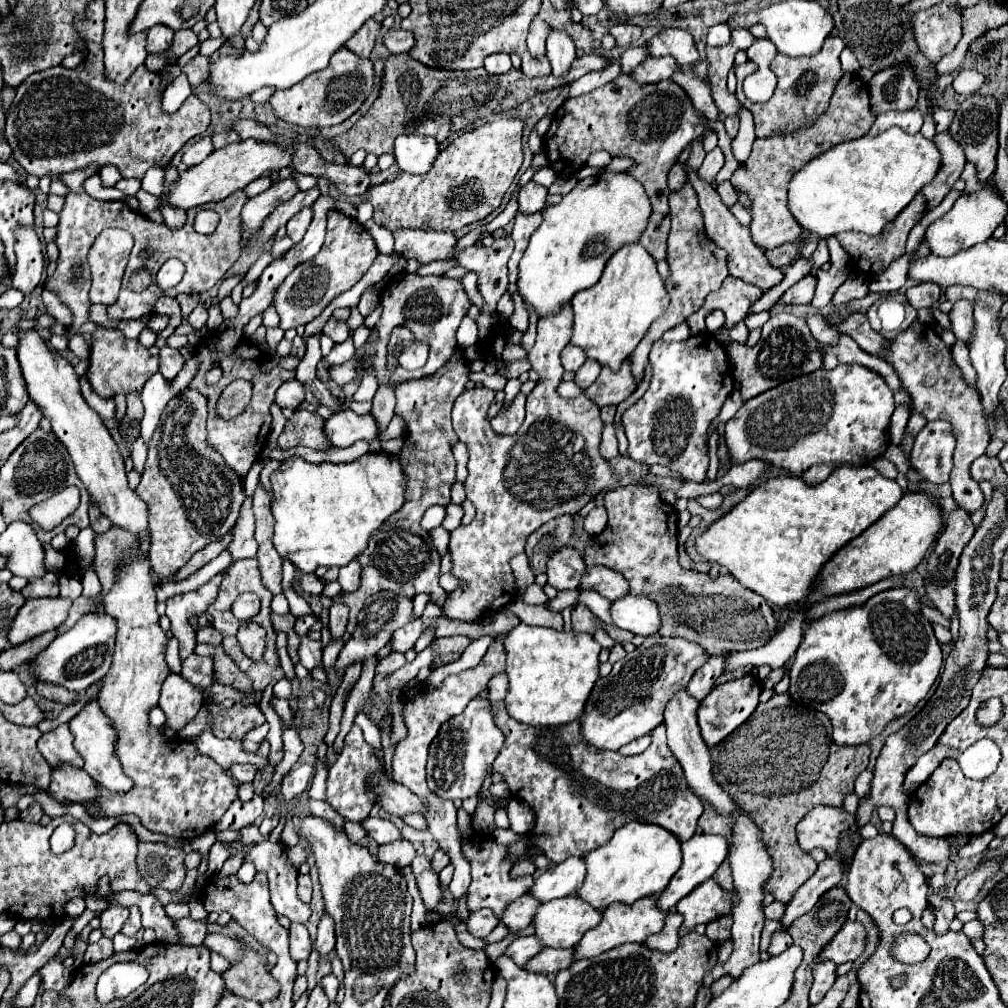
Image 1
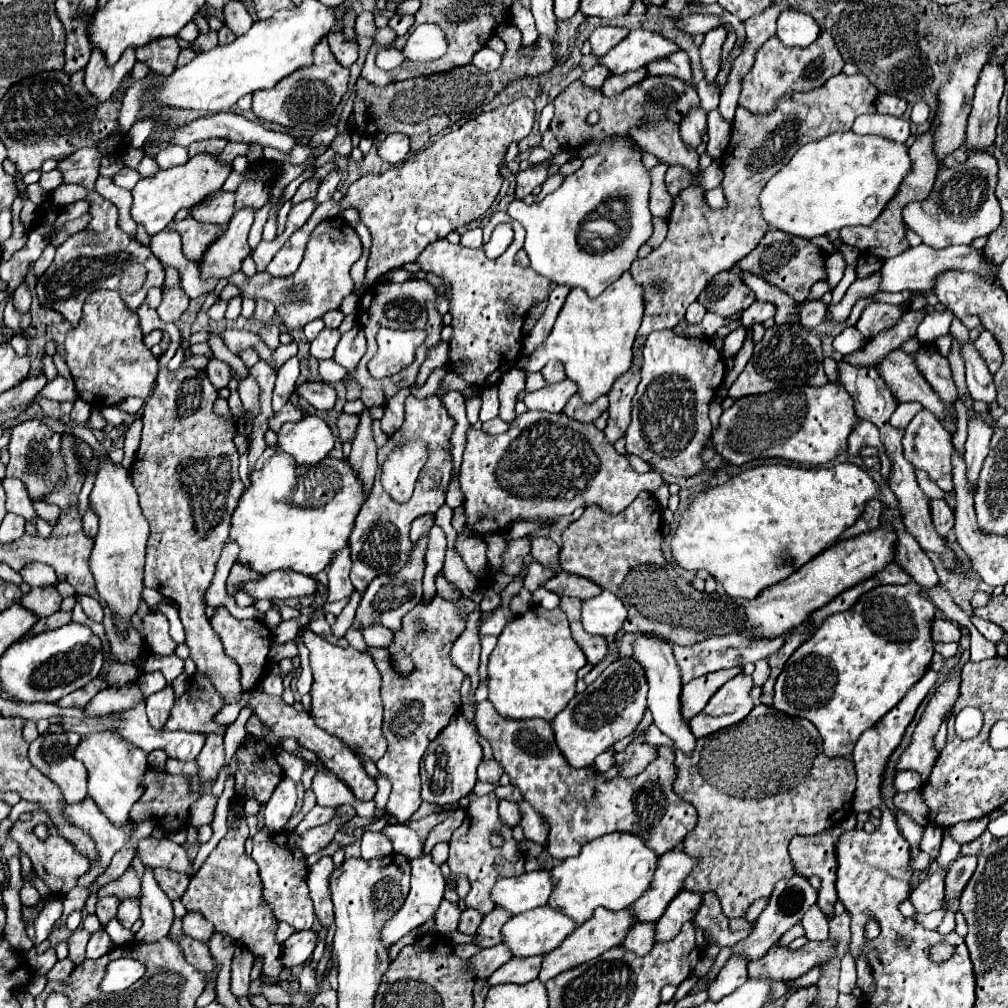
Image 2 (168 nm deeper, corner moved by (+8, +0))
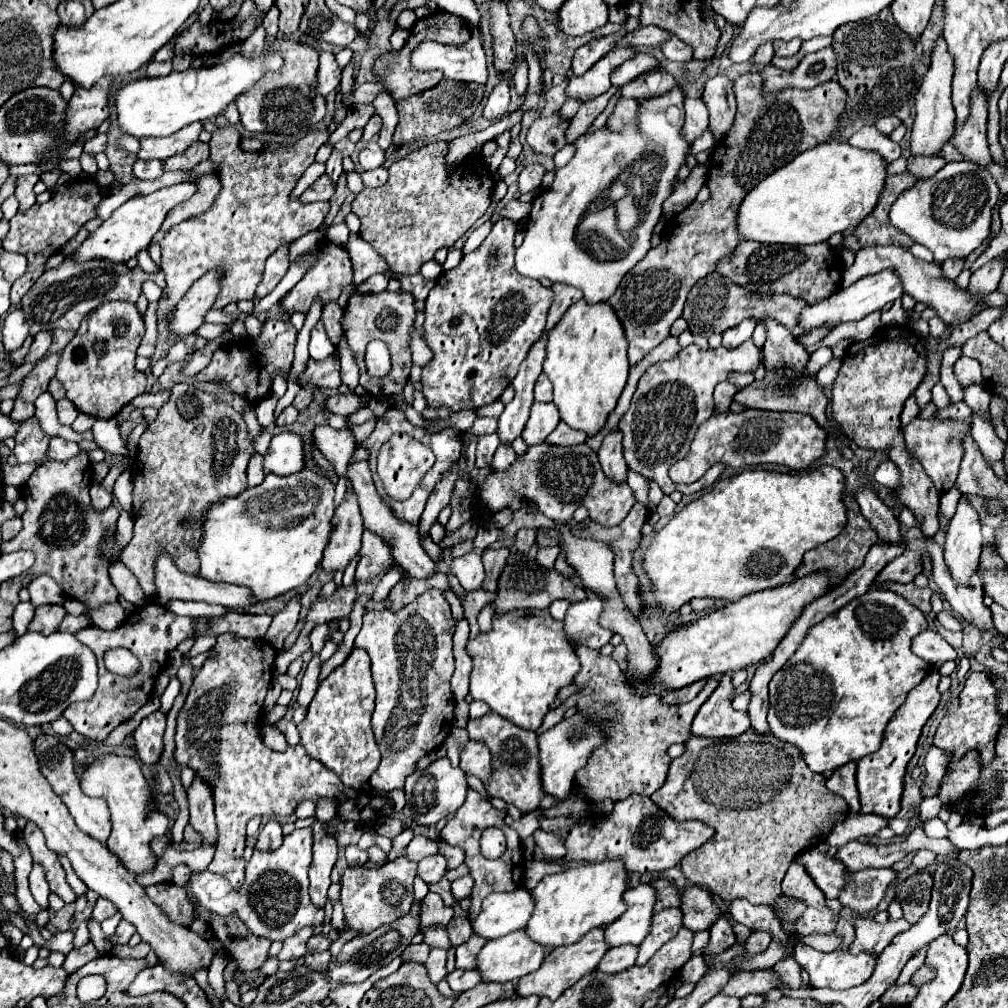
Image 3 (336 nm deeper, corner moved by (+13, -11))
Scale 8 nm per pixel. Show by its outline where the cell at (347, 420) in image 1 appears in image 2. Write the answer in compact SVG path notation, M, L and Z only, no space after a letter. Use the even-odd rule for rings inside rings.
M308 415L298 423L284 423L278 431L278 447L284 453L272 455L260 471L254 471L250 475L250 487L242 493L232 513L232 527L226 543L238 543L240 553L236 557L236 563L248 565L260 575L276 569L290 569L314 577L324 567L328 567L332 555L348 543L356 515L362 507L362 485L348 461L326 457L326 453L334 447L334 435L326 421L316 415Z

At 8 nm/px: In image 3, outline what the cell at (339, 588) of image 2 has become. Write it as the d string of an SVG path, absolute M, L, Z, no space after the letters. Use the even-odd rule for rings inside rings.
M349 488L345 492L343 502L335 510L335 530L331 534L329 546L321 562L325 572L345 572L347 564L357 556L361 548L361 532L363 532L363 518L357 494L353 488Z

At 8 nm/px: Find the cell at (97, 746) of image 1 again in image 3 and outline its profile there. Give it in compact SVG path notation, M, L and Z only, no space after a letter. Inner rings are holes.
M103 754L95 758L81 774L81 788L87 796L99 796L107 802L111 812L111 836L107 840L107 848L115 852L127 870L141 874L145 870L151 870L157 862L153 856L149 842L153 836L161 836L169 832L169 818L159 812L145 814L145 804L149 800L149 784L141 772L141 766L137 760L129 756L117 756L117 754Z

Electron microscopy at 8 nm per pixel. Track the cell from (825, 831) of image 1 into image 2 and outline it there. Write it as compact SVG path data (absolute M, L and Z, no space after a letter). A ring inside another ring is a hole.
M850 813L840 825L834 825L832 829L824 829L824 833L818 833L818 835L810 835L810 837L794 837L790 841L790 859L792 859L792 865L794 865L794 873L796 875L802 875L802 877L820 877L820 895L818 895L818 907L820 911L830 919L834 917L834 903L838 901L836 897L836 889L834 889L834 881L836 881L836 859L834 859L834 853L832 853L832 845L836 845L836 837L840 837L840 833L851 831L856 827L857 819L854 813Z

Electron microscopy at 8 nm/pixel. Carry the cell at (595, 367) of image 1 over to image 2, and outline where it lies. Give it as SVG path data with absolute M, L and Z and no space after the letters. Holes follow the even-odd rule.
M564 379L556 385L546 385L534 393L526 393L524 403L530 411L560 413L574 393L576 393L576 387L572 385L572 381Z

